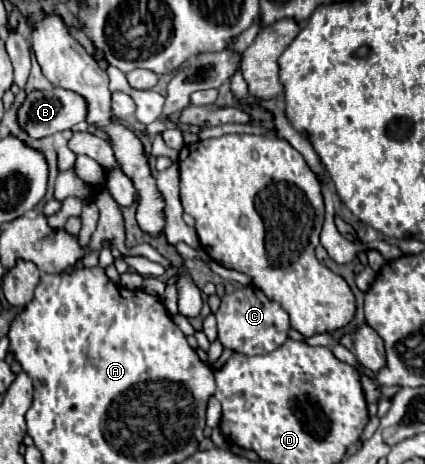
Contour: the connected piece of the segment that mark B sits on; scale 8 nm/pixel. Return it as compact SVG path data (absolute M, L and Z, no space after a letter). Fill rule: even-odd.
M53 87L49 91L35 89L21 103L21 107L17 111L17 123L29 137L43 139L43 137L49 137L53 133L71 129L73 125L85 121L85 115L87 115L87 103L81 95L67 91L67 89L61 89L61 87Z

